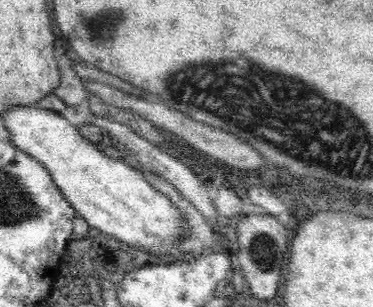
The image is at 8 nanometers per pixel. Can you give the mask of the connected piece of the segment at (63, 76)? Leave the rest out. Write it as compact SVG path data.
M65 55L57 59L60 72L60 85L53 93L69 107L77 107L87 102L88 93L85 81L75 74L74 61Z

